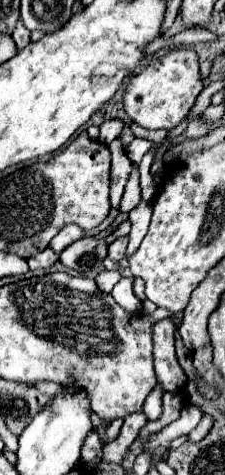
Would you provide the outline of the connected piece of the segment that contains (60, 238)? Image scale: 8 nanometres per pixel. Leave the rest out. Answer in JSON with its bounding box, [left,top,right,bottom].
[50,225,88,253]

